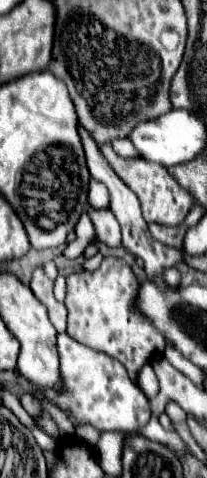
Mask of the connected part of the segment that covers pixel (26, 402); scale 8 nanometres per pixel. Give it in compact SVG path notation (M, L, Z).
M23 394L23 396L21 396L21 404L23 404L23 408L25 408L31 416L39 416L39 414L41 414L41 406L39 406L39 402L37 402L31 394Z

